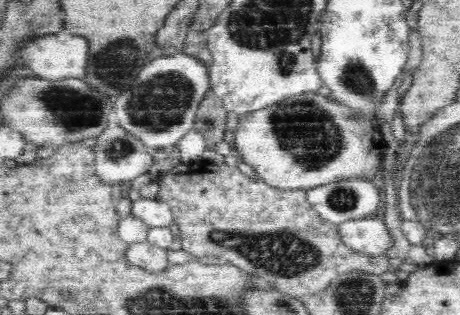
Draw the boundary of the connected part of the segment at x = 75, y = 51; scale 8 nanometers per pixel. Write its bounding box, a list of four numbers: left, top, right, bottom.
[22,31,90,81]

